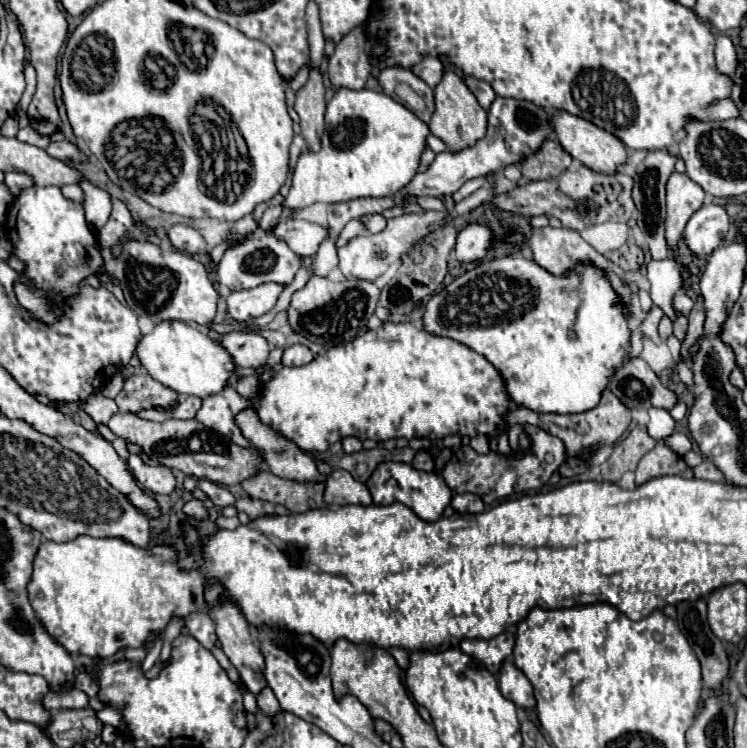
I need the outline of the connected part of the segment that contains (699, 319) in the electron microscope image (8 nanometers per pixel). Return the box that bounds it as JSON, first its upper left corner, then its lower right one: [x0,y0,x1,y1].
[680,296,704,362]

